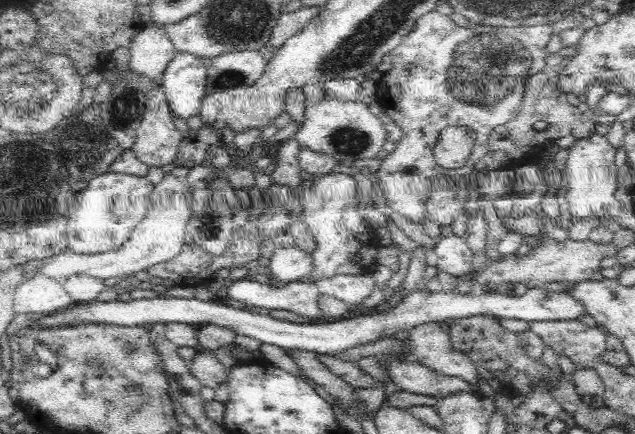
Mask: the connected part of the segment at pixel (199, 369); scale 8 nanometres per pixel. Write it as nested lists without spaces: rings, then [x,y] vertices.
[[[198,349],[197,355],[188,367],[201,387],[215,390],[226,383],[225,366],[209,354],[209,351]]]

